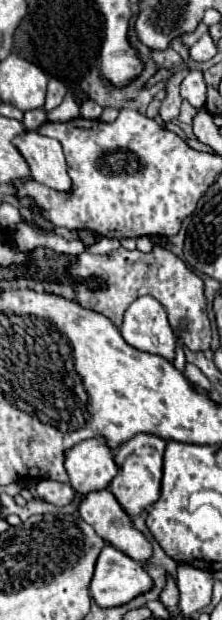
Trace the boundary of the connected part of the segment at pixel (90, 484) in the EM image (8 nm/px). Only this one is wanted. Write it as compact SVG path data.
M92 437L76 443L66 451L64 463L70 475L70 485L80 495L106 489L118 473L112 449L104 437Z

